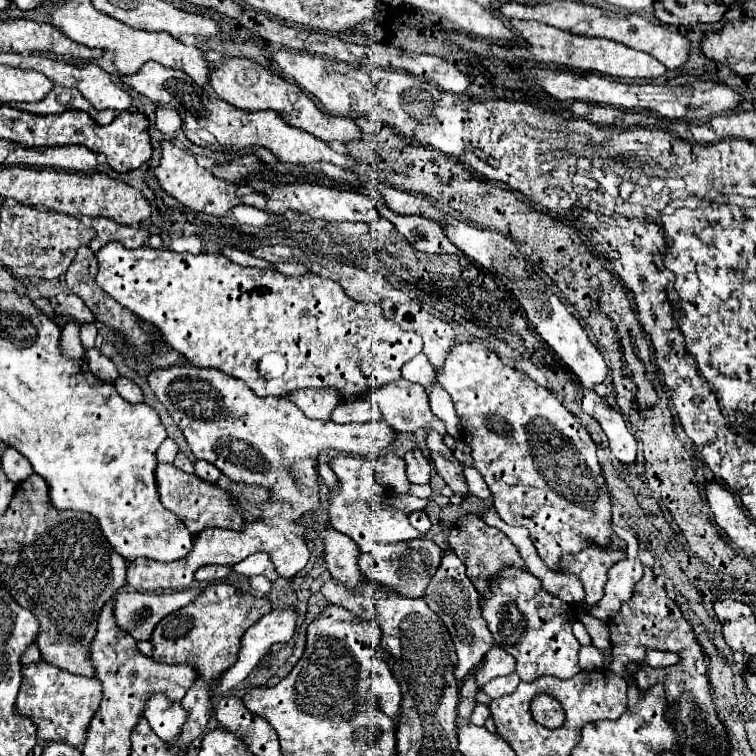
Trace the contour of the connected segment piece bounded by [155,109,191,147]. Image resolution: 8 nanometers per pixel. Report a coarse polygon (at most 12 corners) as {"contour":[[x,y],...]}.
{"contour":[[165,109],[157,119],[157,129],[167,139],[187,147],[191,141],[181,129],[175,109]]}

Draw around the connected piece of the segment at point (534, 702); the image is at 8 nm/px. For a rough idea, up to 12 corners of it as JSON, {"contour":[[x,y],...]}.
{"contour":[[547,693],[531,699],[531,715],[543,727],[563,723],[563,707]]}

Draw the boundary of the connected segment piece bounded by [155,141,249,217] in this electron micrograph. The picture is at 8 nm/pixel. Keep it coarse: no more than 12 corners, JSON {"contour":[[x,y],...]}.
{"contour":[[161,141],[155,177],[165,193],[221,217],[235,205],[233,183]]}

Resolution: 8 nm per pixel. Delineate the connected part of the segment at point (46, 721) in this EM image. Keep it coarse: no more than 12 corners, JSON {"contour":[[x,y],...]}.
{"contour":[[23,667],[15,709],[37,737],[85,745],[101,681]]}

